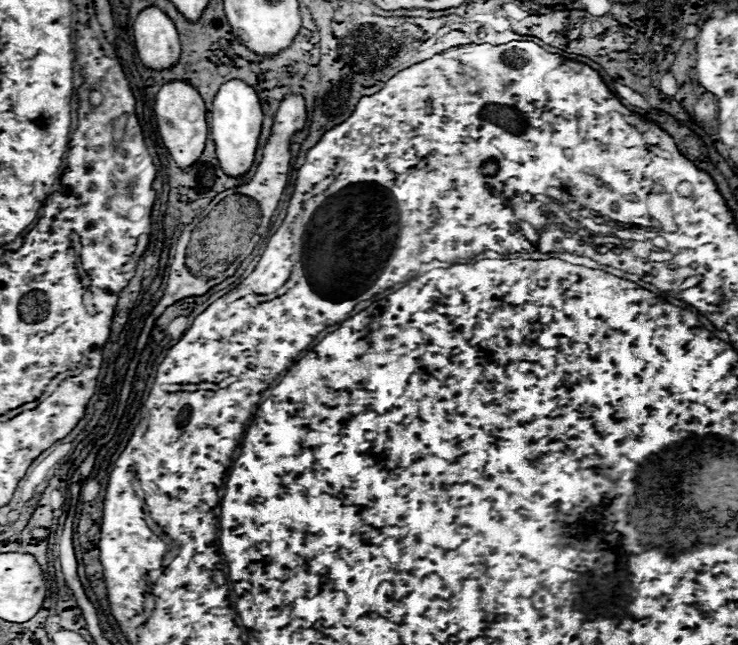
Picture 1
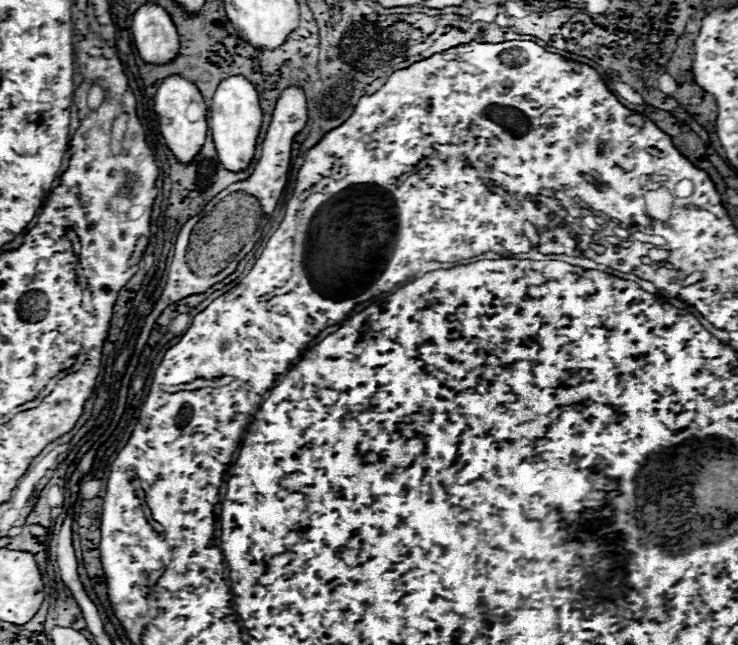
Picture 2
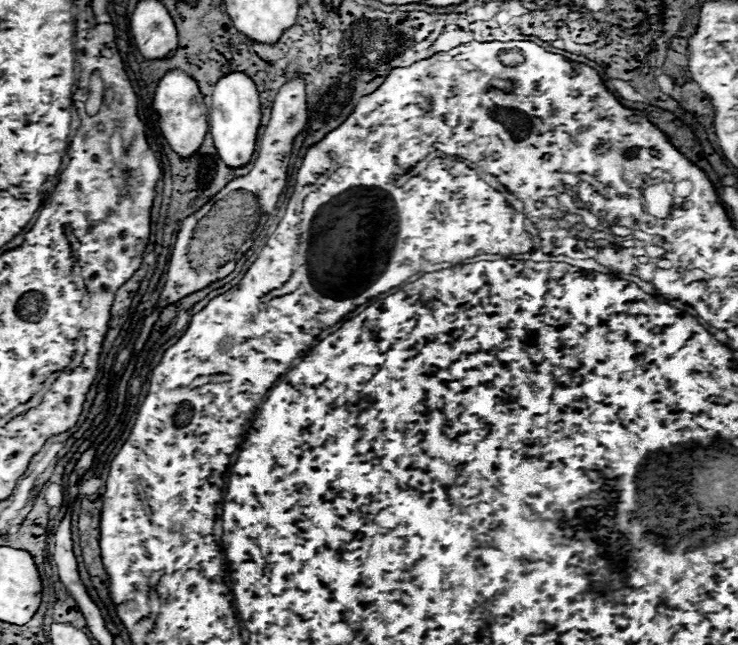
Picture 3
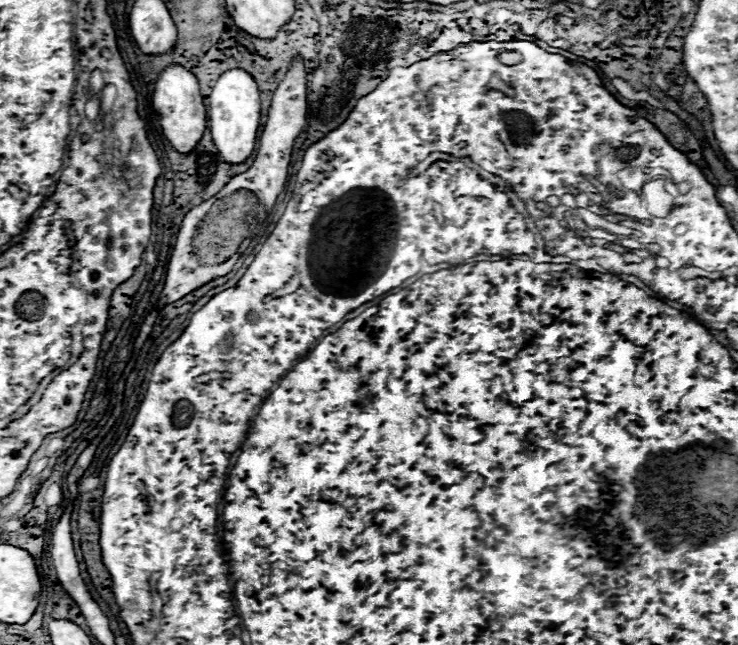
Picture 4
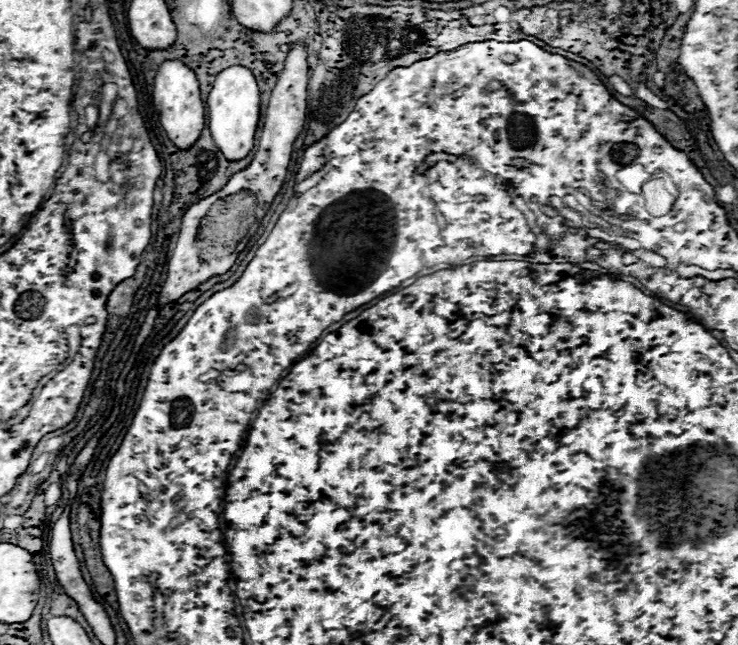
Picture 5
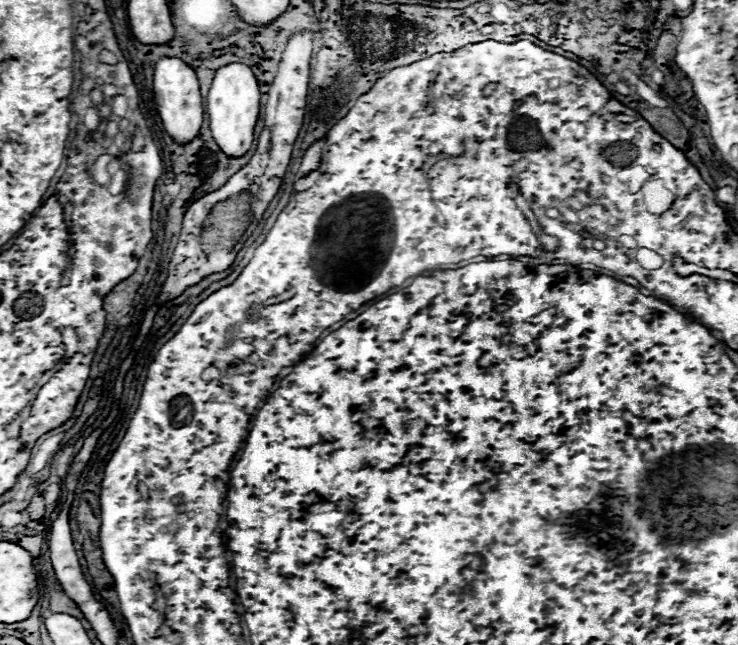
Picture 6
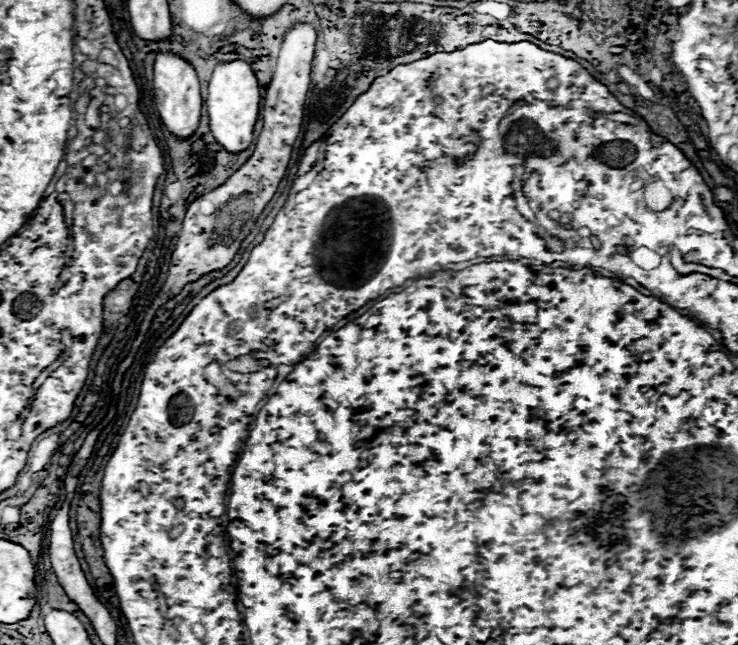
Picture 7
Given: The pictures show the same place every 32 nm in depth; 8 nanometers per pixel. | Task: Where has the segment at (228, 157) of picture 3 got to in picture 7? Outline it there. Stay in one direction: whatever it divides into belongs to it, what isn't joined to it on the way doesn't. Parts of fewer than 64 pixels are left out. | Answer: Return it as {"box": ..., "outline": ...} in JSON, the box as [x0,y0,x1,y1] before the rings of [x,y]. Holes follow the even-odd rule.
{"box":[206,60,260,152],"outline":[[[244,60],[220,62],[214,66],[210,82],[208,82],[208,96],[206,96],[206,112],[210,118],[212,134],[228,152],[242,152],[252,142],[254,124],[260,112],[260,84],[252,66]]]}

